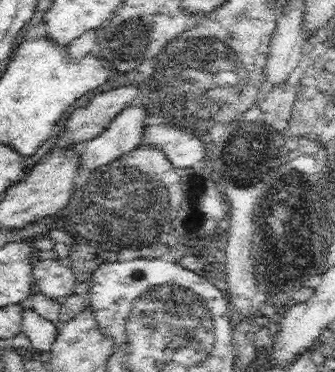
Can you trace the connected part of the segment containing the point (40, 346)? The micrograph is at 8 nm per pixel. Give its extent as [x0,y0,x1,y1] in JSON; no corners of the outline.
[22,308,59,351]

